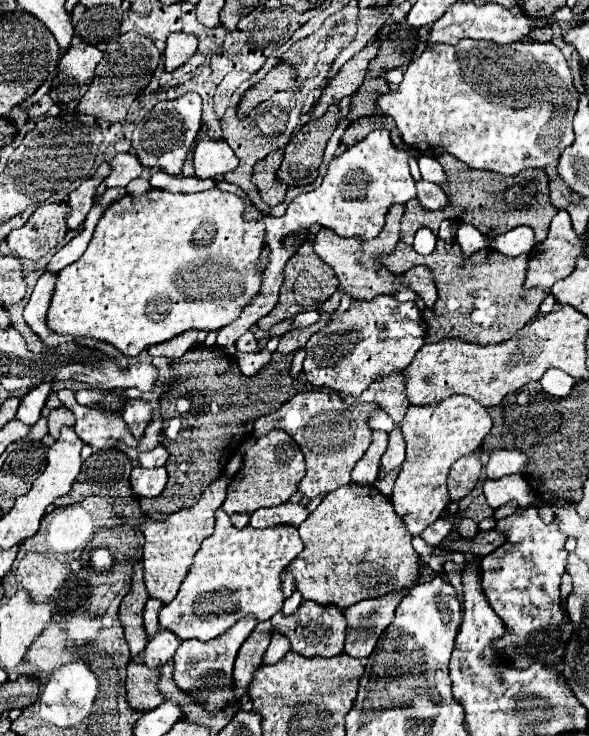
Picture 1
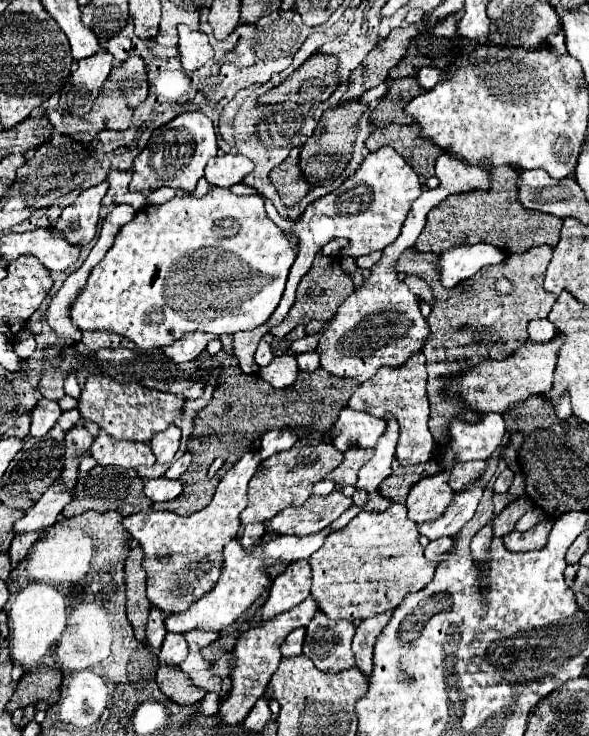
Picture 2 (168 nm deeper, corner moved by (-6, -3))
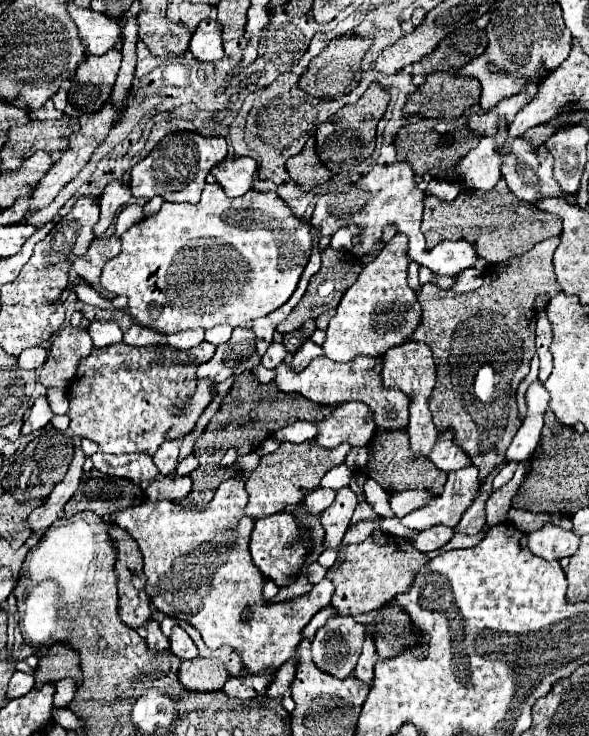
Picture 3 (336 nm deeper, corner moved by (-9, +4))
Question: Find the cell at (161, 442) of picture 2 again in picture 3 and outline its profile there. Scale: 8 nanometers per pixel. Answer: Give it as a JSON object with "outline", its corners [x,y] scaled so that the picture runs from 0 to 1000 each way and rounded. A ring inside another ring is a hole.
{"outline":[[[292,598],[292,601],[275,603],[275,609],[258,620],[258,625],[261,625],[261,630],[268,633],[272,644],[289,647],[289,649],[299,647],[299,633],[302,633],[302,609],[306,609],[306,601],[302,601],[302,598]]]}

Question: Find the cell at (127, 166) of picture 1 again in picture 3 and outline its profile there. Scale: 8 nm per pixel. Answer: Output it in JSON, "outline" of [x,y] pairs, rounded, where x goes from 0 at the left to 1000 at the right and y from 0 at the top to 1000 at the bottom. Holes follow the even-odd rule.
{"outline":[[[197,245],[177,255],[170,266],[170,299],[160,307],[163,323],[183,313],[183,307],[194,302],[194,293],[200,293],[200,288],[207,285],[207,280],[221,274],[221,269],[224,269],[221,255],[211,250],[200,250]]]}

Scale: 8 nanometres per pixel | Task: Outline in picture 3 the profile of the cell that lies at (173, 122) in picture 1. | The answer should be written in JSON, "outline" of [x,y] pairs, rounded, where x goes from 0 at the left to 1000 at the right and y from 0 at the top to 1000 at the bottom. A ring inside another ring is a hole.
{"outline":[[[299,179],[299,182],[289,182],[241,220],[234,220],[224,228],[224,242],[221,242],[224,266],[248,269],[248,272],[258,272],[261,266],[275,266],[282,274],[323,274],[323,277],[336,277],[343,255],[350,250],[350,239],[357,236],[357,231],[363,228],[363,223],[374,223],[384,215],[384,209],[387,209],[387,201],[384,201],[384,190],[377,185],[346,188],[346,185],[329,182],[329,179]]]}

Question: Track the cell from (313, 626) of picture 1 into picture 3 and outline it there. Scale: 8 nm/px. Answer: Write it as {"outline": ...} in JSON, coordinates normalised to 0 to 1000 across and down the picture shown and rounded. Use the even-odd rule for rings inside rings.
{"outline":[[[567,837],[537,859],[530,897],[547,913],[584,924],[604,908],[618,867],[621,853],[598,837]]]}

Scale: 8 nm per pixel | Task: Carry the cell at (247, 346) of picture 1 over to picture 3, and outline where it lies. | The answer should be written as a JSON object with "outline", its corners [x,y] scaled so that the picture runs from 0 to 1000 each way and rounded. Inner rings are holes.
{"outline":[[[462,465],[455,478],[445,484],[445,497],[448,500],[469,500],[482,489],[486,489],[486,473],[479,467],[472,467],[472,465]]]}

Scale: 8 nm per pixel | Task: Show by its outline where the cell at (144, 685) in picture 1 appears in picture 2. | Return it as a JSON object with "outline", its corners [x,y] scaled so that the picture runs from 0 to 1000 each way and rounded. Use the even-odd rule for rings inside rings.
{"outline":[[[270,904],[263,925],[270,936],[301,958],[328,958],[348,944],[345,936],[334,936],[321,928],[317,917],[304,906]]]}

